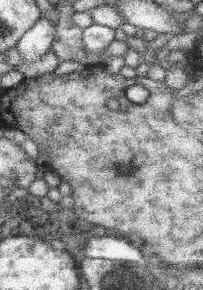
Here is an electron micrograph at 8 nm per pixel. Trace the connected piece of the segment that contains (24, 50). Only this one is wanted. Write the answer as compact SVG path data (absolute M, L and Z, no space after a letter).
M42 17L36 24L22 36L17 49L24 62L34 62L42 58L48 50L53 50L56 40L57 28L48 18Z

